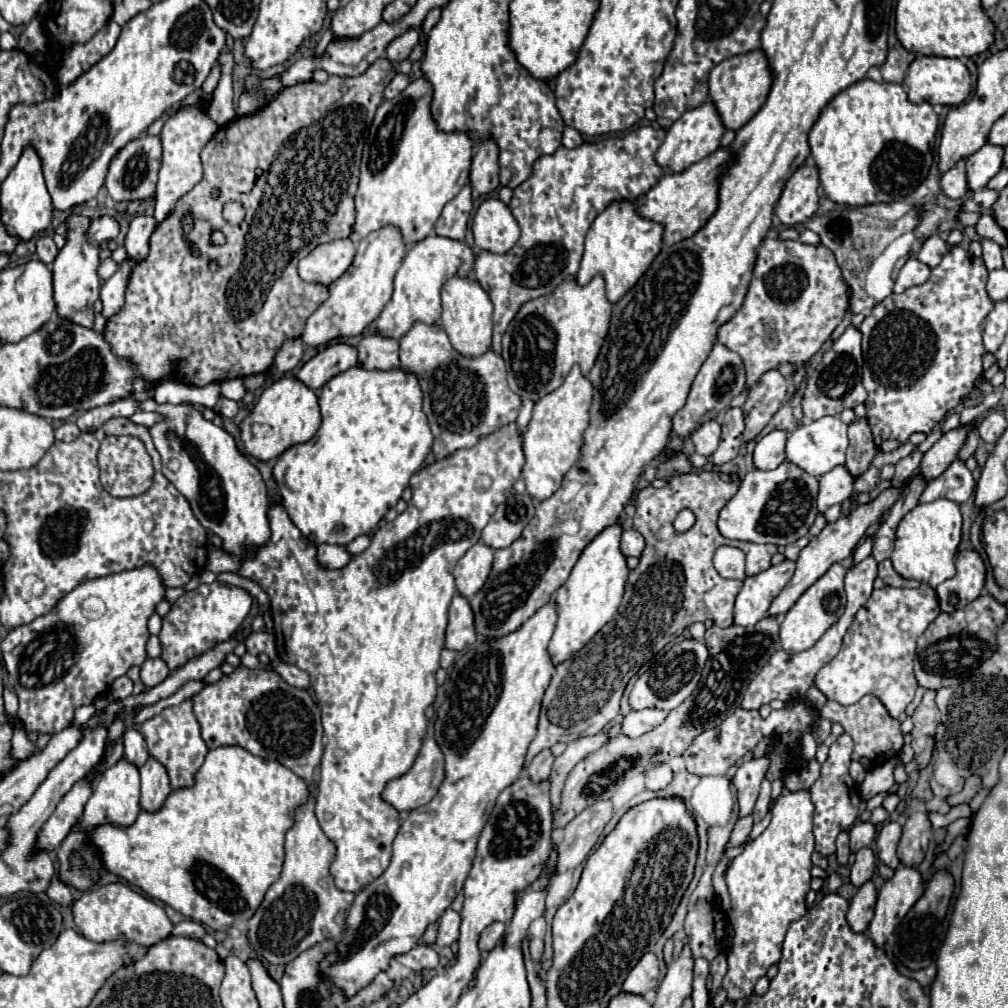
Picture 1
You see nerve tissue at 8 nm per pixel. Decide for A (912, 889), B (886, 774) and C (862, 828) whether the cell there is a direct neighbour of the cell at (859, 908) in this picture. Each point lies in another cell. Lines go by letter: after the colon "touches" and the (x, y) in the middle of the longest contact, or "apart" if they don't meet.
A: touches (873, 911)
B: apart
C: apart

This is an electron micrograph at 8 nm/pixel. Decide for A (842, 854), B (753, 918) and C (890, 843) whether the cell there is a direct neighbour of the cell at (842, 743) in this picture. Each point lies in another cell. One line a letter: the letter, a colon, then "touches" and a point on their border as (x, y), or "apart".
A: touches (836, 838)
B: touches (813, 818)
C: apart

